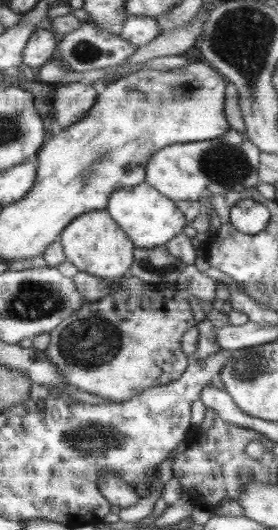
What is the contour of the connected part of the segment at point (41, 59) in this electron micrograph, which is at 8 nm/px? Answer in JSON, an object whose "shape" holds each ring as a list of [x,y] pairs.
{"shape":[[[47,29],[33,31],[23,49],[22,63],[34,70],[40,69],[52,60],[53,51],[57,47],[59,37]]]}

